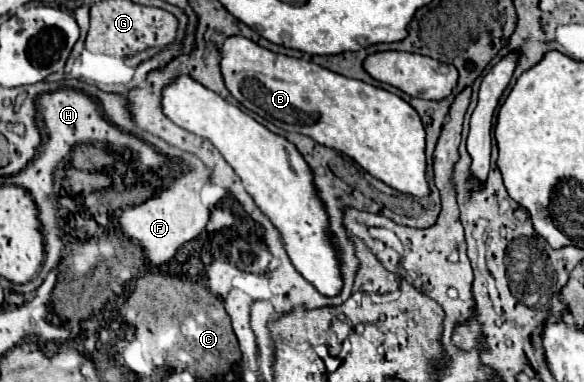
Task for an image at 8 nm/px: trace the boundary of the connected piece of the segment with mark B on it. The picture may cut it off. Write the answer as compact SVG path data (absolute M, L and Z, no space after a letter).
M242 36L226 38L226 42L222 46L222 70L224 70L226 88L230 90L230 94L238 102L242 102L248 110L260 114L268 122L274 122L278 128L310 136L318 144L324 144L338 152L344 152L346 156L356 160L370 176L382 180L384 184L388 184L390 188L394 188L398 192L420 196L420 198L430 194L430 186L426 180L424 124L422 124L418 112L408 102L404 102L400 96L396 96L388 90L370 86L366 82L346 78L346 76L326 70L318 64L270 52Z

